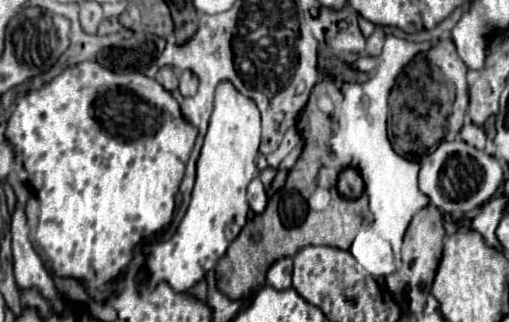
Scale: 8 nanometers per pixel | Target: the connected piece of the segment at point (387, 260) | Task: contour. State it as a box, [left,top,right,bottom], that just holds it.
[350,229,394,277]

